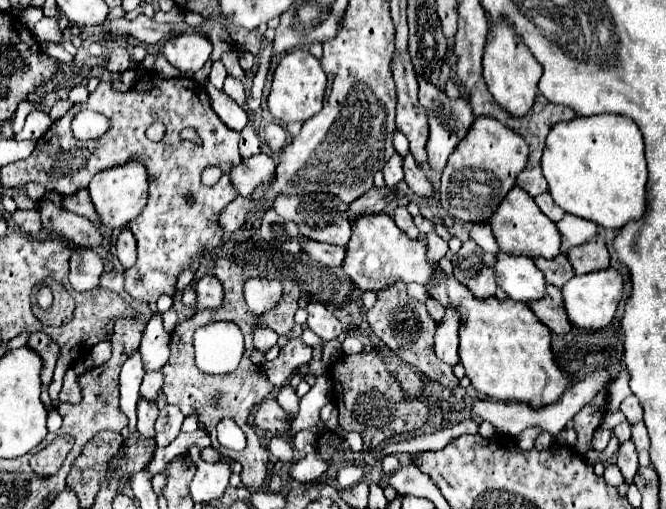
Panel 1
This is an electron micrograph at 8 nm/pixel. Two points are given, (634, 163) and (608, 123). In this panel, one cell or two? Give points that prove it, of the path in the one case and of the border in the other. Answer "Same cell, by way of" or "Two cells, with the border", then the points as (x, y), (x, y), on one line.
Same cell, by way of (612, 152)

